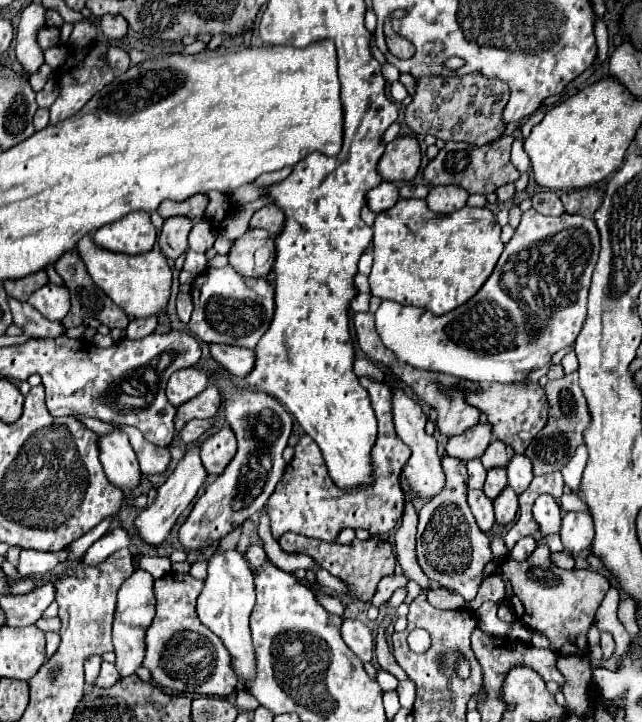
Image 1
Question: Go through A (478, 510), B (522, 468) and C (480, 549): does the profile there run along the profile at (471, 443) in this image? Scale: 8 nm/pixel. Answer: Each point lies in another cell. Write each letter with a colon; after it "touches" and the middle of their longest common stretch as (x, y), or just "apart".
A: apart
B: apart
C: touches (457, 458)

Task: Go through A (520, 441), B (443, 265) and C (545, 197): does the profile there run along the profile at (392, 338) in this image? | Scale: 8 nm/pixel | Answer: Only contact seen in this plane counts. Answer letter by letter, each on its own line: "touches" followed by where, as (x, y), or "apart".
A: touches (500, 383)
B: touches (455, 307)
C: touches (546, 214)

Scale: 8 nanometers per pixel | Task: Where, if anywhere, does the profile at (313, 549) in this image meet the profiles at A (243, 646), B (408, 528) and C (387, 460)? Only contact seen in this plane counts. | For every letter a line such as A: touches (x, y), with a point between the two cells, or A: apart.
A: apart
B: touches (395, 555)
C: touches (307, 536)

